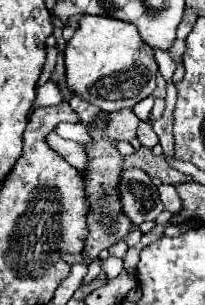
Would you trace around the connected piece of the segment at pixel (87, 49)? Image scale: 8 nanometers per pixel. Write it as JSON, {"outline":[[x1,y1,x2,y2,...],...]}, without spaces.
{"outline":[[82,16,78,30,66,42,66,88,106,112,132,108,156,90,158,64,154,50,142,44,132,24,108,16]]}

